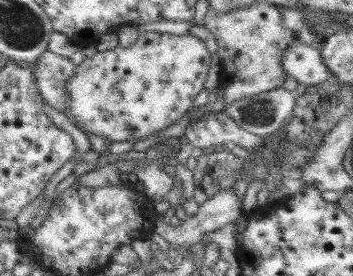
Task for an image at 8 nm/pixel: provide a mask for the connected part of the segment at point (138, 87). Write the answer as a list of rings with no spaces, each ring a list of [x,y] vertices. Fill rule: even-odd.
[[[151,30],[140,35],[130,48],[119,47],[106,52],[97,52],[77,65],[75,75],[68,80],[67,92],[71,103],[64,115],[78,125],[84,133],[92,132],[108,138],[112,143],[128,139],[144,139],[154,131],[160,131],[178,123],[190,111],[194,99],[202,93],[208,79],[212,53],[208,47],[191,34],[176,36]]]

